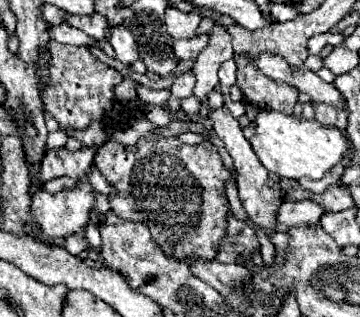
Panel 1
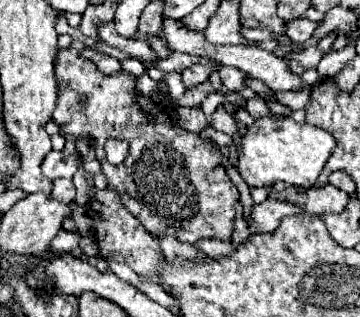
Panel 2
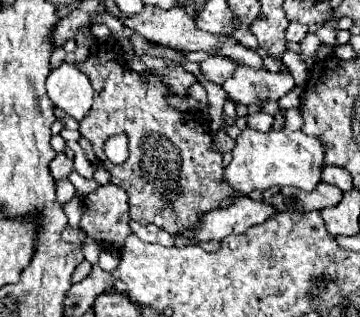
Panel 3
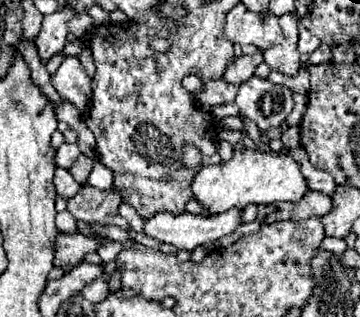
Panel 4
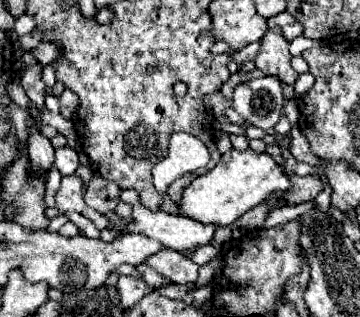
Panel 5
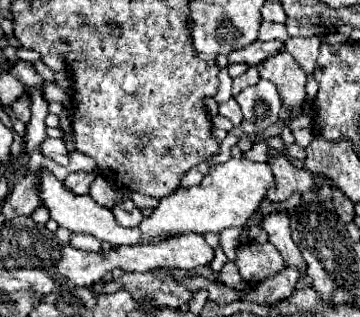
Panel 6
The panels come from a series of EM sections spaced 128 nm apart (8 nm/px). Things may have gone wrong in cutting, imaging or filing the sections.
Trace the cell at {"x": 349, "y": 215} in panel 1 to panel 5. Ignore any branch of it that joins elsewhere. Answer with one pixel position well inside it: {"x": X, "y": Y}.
{"x": 349, "y": 187}

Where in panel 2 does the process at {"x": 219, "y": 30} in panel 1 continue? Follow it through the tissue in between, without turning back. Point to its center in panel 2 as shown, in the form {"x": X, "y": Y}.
{"x": 224, "y": 30}

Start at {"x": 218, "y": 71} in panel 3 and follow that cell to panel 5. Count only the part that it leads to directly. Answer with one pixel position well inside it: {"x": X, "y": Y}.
{"x": 250, "y": 53}

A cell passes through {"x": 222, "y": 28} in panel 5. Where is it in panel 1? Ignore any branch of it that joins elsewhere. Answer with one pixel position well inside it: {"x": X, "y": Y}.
{"x": 182, "y": 26}

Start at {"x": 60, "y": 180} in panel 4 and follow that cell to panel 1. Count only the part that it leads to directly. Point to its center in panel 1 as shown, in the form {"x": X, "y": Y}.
{"x": 61, "y": 184}

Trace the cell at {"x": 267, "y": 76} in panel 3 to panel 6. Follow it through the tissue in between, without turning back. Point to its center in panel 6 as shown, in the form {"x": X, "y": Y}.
{"x": 260, "y": 104}

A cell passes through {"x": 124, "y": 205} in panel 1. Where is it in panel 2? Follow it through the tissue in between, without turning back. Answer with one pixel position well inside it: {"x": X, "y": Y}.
{"x": 175, "y": 184}

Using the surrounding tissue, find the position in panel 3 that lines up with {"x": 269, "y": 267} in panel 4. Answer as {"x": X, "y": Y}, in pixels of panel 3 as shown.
{"x": 279, "y": 258}

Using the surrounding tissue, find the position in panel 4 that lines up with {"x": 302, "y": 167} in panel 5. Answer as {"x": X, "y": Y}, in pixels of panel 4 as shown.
{"x": 301, "y": 178}

